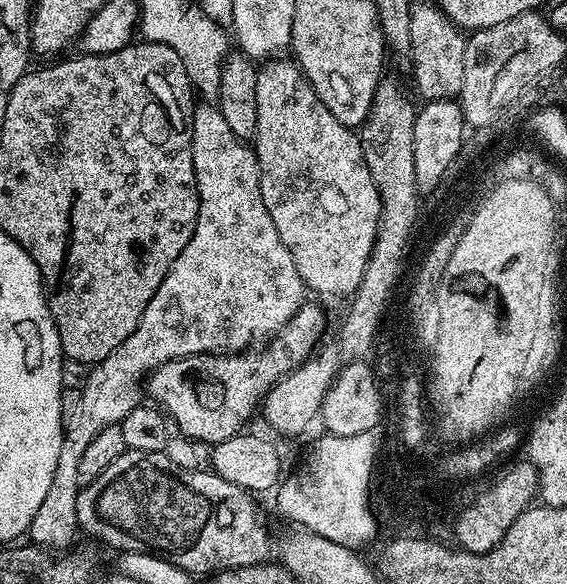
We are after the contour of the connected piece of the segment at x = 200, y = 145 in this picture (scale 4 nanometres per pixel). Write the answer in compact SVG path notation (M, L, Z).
M199 103L195 106L191 150L199 192L195 233L189 243L185 243L185 251L177 255L173 267L169 267L153 299L149 299L149 307L145 307L133 335L129 335L129 339L125 339L125 343L121 343L121 347L117 347L105 360L98 362L88 372L92 373L88 375L87 382L82 382L77 411L70 413L65 421L61 455L57 458L57 471L53 471L53 483L49 483L49 491L41 507L37 507L37 515L29 530L30 540L45 550L67 551L76 544L75 533L80 532L77 499L81 488L77 466L81 463L81 455L89 448L89 443L93 443L93 435L101 435L105 427L127 420L132 409L140 404L139 393L141 397L145 378L158 365L178 357L192 357L194 353L241 353L250 350L256 343L270 342L305 304L305 286L293 263L293 255L289 255L289 247L285 247L277 235L277 227L273 227L273 219L269 219L269 211L265 211L265 203L261 199L259 164L254 148L244 138L238 137L229 123L225 123L225 115L221 115L218 107L211 103Z

